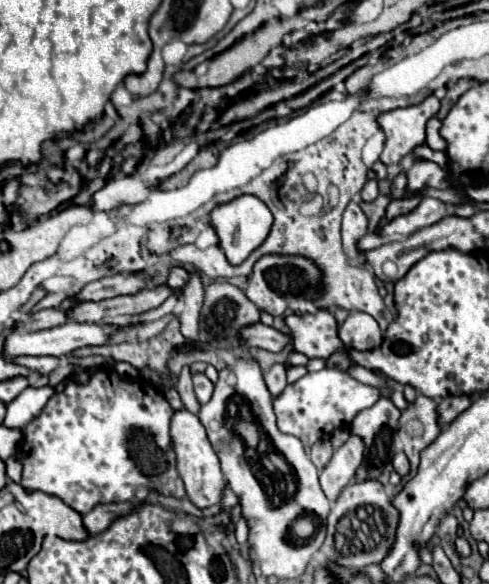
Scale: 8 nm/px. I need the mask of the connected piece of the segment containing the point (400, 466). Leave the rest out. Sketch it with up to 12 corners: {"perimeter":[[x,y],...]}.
{"perimeter":[[403,452],[393,456],[391,464],[399,476],[409,472],[409,462]]}

